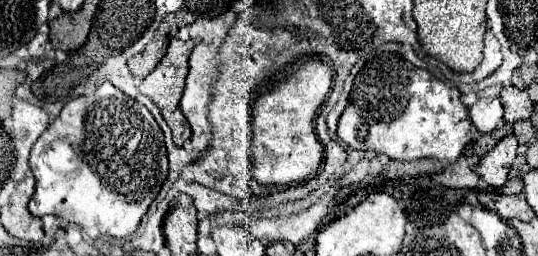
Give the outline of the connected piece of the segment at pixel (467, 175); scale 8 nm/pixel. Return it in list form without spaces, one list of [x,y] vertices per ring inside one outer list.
[[[460,158],[456,164],[448,166],[442,174],[434,176],[434,182],[446,186],[446,188],[468,188],[474,190],[478,186],[478,176],[472,170],[472,164],[476,164],[478,158]]]

